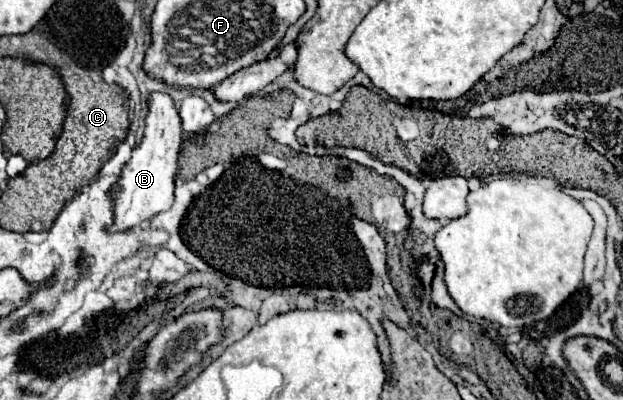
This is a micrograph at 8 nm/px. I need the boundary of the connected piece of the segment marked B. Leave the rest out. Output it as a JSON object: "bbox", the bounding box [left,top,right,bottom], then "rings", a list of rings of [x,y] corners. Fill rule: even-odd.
{"bbox":[108,92,182,232],"rings":[[[152,92],[148,96],[146,130],[142,142],[132,150],[130,160],[122,166],[120,180],[110,188],[110,200],[114,206],[114,222],[108,232],[126,232],[144,222],[150,222],[156,214],[166,212],[174,202],[174,176],[178,170],[178,152],[182,144],[182,118],[174,100],[164,92]]]}

